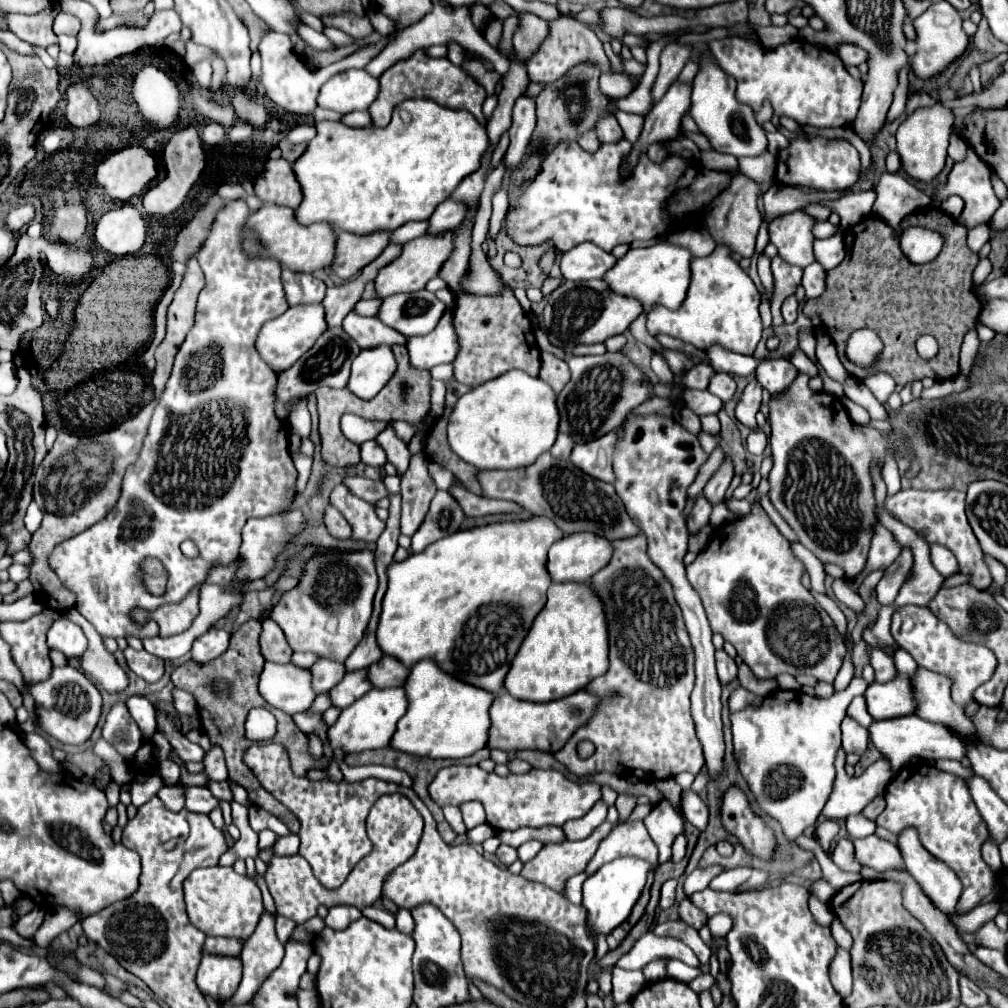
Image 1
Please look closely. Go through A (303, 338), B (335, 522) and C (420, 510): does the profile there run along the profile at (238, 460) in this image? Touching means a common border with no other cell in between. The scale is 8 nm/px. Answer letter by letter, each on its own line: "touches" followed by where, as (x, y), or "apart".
A: touches (256, 342)
B: apart
C: apart

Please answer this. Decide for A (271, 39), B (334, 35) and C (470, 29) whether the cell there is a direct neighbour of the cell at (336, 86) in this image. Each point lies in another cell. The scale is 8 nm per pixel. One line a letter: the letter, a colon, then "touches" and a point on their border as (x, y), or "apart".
A: touches (332, 76)
B: apart
C: touches (370, 73)

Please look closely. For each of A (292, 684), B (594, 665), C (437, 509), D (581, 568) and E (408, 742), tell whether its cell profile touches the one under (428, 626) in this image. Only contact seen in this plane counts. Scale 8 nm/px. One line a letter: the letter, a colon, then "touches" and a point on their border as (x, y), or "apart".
A: apart
B: touches (526, 636)
C: touches (435, 541)
D: touches (546, 558)
E: touches (453, 674)

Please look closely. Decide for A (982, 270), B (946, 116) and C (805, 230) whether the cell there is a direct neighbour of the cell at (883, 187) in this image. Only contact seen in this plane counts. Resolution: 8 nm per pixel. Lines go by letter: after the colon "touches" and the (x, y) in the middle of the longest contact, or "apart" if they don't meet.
A: apart
B: touches (905, 175)
C: apart

